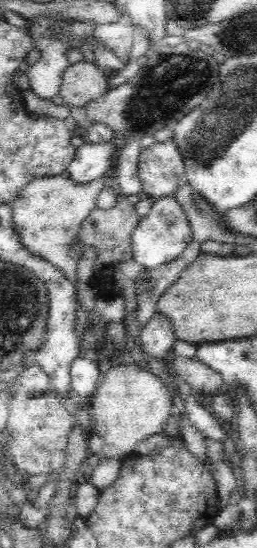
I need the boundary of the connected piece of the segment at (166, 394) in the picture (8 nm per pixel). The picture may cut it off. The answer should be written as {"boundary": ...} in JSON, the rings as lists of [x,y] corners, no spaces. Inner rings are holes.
{"boundary":[[[132,363],[112,367],[102,377],[102,382],[96,388],[90,402],[93,409],[91,412],[91,424],[94,425],[93,434],[97,434],[103,440],[102,449],[96,455],[89,454],[84,465],[94,470],[110,458],[133,455],[137,444],[141,444],[141,440],[164,434],[169,418],[171,418],[171,404],[173,404],[172,394],[163,382],[149,370],[146,371]]]}

